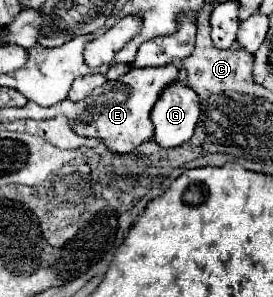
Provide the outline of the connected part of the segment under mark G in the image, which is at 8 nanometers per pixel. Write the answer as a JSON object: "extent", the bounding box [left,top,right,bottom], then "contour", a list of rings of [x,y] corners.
{"extent":[150,81,198,149],"contour":[[[176,81],[164,89],[152,109],[150,119],[156,127],[154,141],[166,149],[178,147],[194,135],[194,129],[198,125],[198,95],[190,87]]]}

